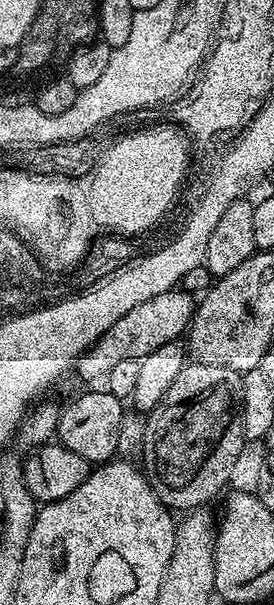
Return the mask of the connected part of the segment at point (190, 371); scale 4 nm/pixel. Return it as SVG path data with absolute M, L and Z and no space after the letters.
M214 363L185 364L184 369L178 371L178 379L174 379L166 395L162 395L162 403L158 403L147 418L142 472L163 505L173 511L199 509L229 488L228 480L240 461L240 452L246 448L242 431L241 374L230 371L230 367L214 367Z

